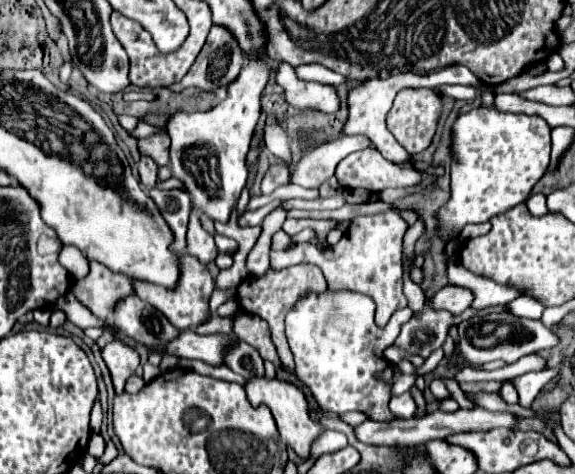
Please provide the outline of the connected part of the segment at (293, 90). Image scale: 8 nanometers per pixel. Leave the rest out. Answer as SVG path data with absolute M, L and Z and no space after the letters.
M286 62L280 64L276 72L276 82L284 88L284 96L294 108L316 110L324 114L334 114L340 110L340 98L334 86L304 82L294 74L294 68Z

